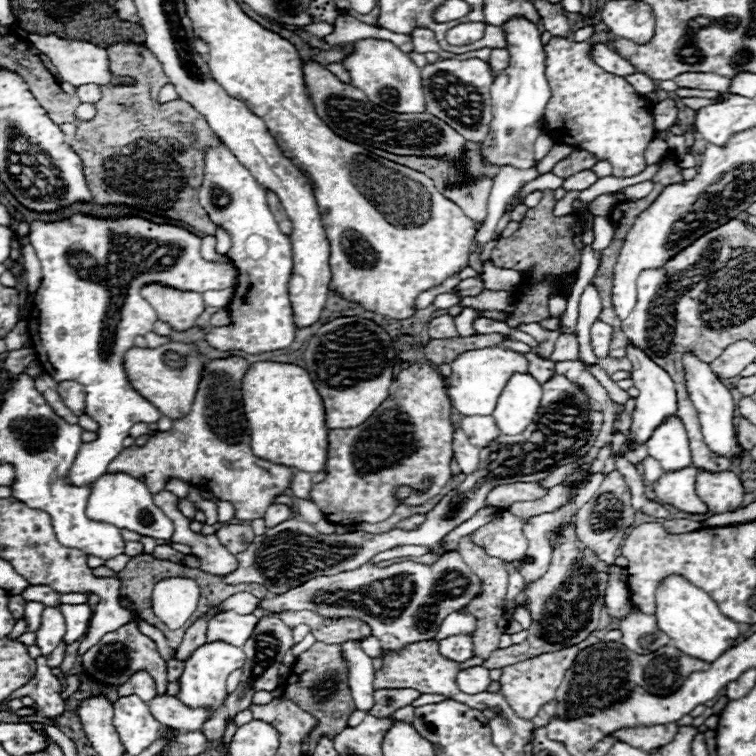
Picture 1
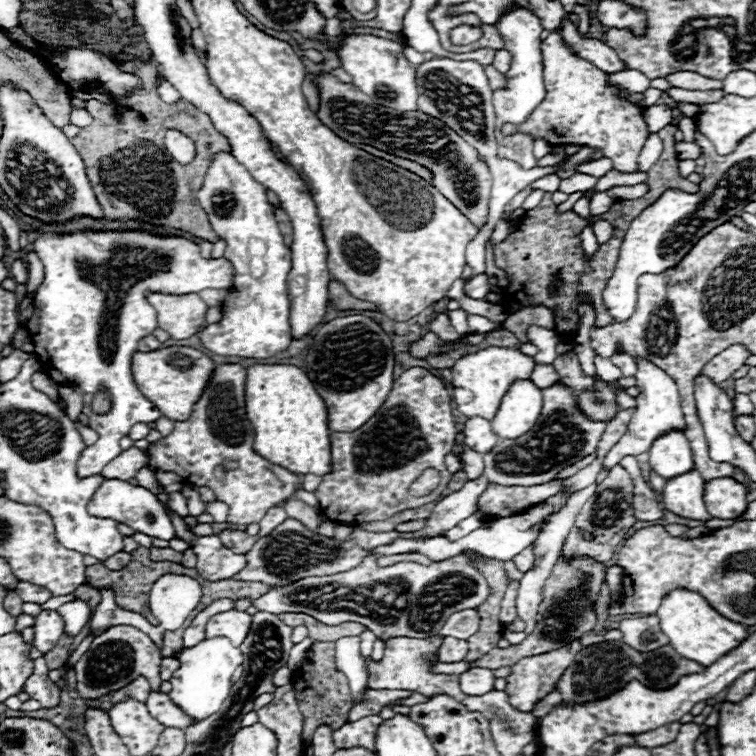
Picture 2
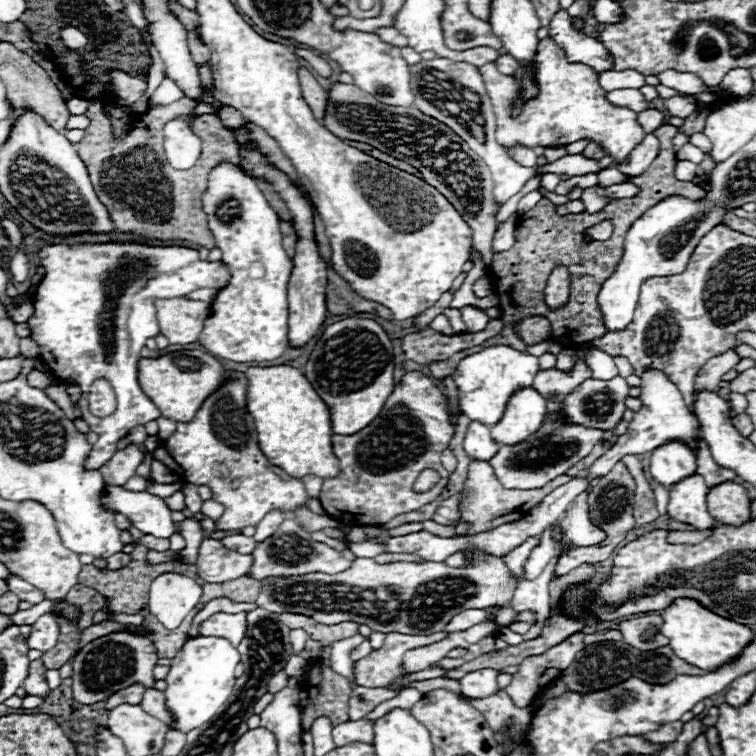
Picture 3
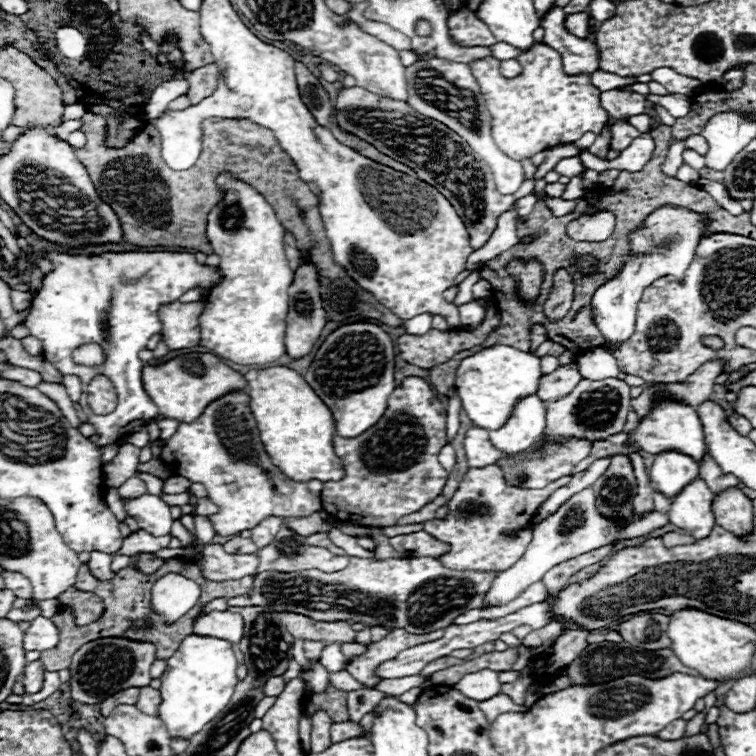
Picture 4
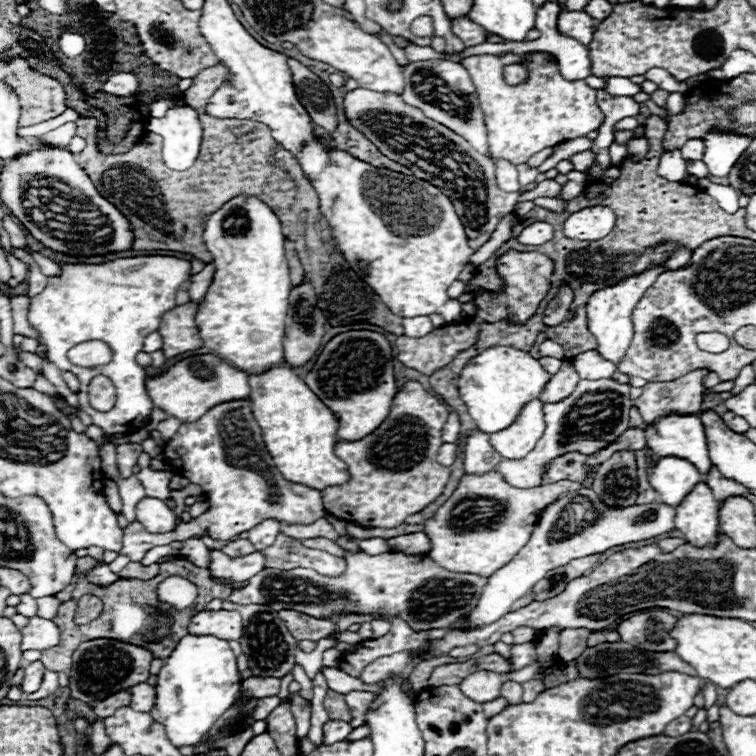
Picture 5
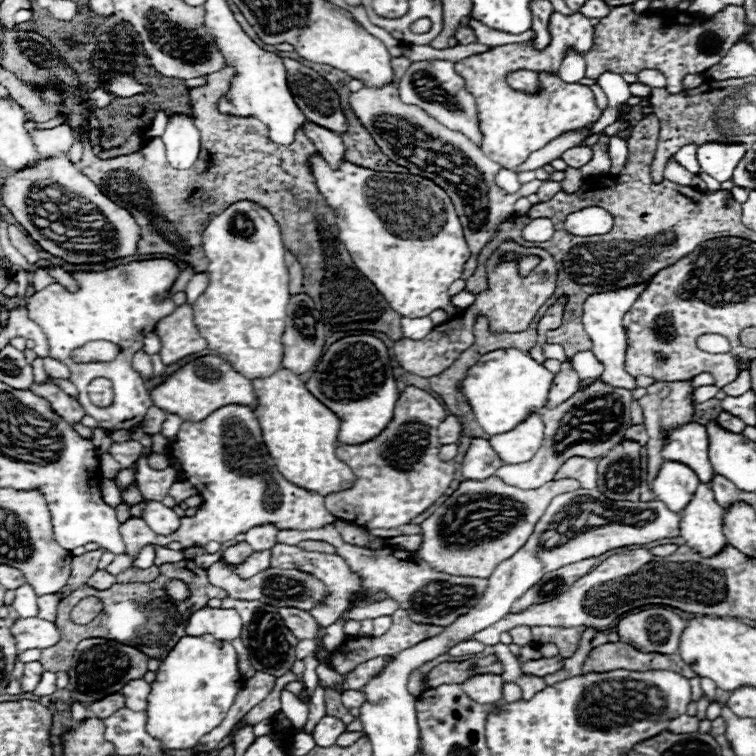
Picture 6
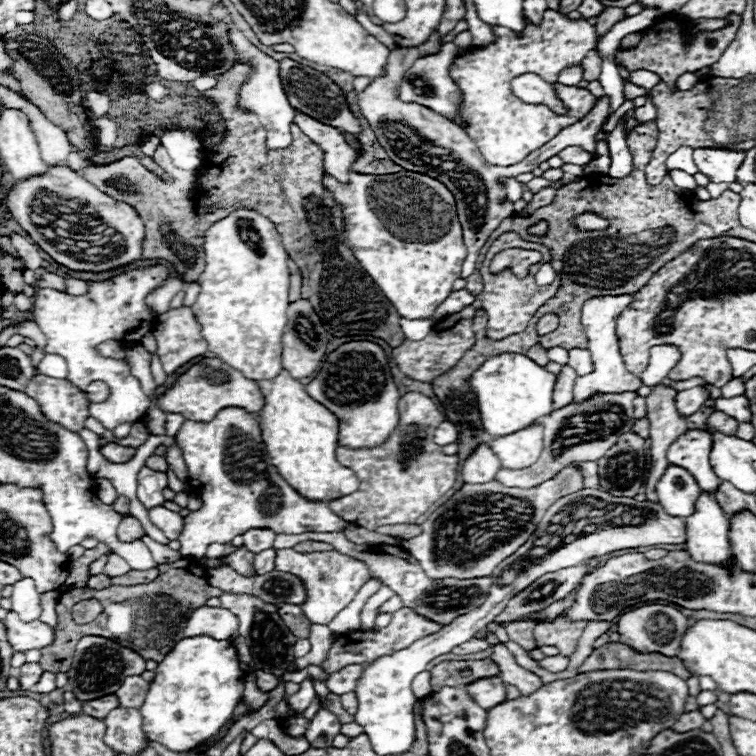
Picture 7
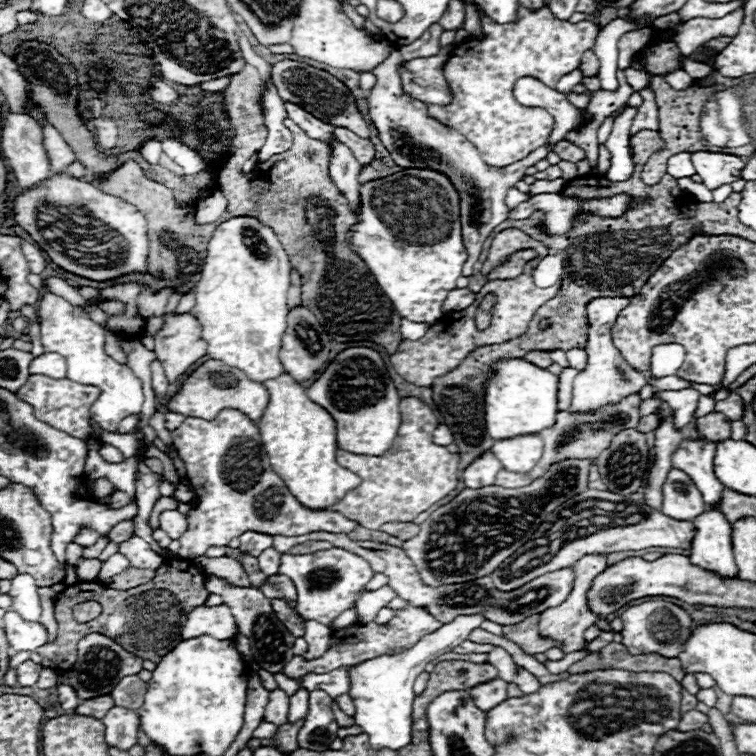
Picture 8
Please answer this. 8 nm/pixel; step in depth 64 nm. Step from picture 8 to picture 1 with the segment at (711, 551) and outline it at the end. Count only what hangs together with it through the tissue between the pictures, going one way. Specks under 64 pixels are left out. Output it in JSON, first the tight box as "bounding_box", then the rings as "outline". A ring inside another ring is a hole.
{"bounding_box":[654,466,708,514],"outline":[[[688,466],[676,472],[662,472],[662,476],[654,482],[654,496],[662,504],[670,504],[678,510],[690,514],[704,514],[708,508],[694,492],[696,484],[696,468]]]}

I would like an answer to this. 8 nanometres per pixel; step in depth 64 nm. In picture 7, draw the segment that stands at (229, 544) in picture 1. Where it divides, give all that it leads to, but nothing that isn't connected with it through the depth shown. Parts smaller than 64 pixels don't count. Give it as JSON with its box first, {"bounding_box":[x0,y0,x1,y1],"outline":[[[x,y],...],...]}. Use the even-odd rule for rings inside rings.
{"bounding_box":[224,546,254,576],"outline":[[[240,546],[240,548],[236,548],[234,552],[230,552],[228,556],[224,556],[226,558],[226,562],[238,572],[238,574],[242,574],[242,576],[254,576],[254,572],[252,572],[252,552],[246,548],[246,546]]]}

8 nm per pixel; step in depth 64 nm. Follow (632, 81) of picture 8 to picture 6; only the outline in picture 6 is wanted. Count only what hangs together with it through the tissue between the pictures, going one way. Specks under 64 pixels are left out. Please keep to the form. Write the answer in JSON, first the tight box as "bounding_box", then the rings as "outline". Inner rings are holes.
{"bounding_box":[638,70,666,88],"outline":[[[646,70],[646,72],[640,72],[638,74],[638,82],[642,82],[642,84],[650,84],[652,88],[664,88],[666,86],[666,78],[664,78],[664,74],[662,72],[656,72],[656,70]]]}

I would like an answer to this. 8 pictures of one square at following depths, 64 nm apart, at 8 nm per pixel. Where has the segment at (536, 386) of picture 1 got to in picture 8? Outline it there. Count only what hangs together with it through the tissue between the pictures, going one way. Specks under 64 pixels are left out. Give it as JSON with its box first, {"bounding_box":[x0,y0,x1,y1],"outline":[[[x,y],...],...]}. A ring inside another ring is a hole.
{"bounding_box":[492,434,544,472],"outline":[[[524,434],[516,438],[496,440],[492,446],[492,452],[506,470],[530,472],[530,468],[538,464],[542,456],[542,448],[544,448],[544,442],[540,434]]]}

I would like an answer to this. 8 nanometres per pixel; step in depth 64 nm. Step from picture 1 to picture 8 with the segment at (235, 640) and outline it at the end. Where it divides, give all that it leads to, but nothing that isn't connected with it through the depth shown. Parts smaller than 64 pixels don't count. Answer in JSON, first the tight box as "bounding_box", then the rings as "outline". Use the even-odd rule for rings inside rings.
{"bounding_box":[182,606,238,640],"outline":[[[198,606],[194,612],[190,612],[188,622],[182,630],[184,640],[188,638],[198,638],[210,634],[218,640],[234,638],[238,634],[238,624],[236,618],[230,614],[230,608],[222,606]]]}

